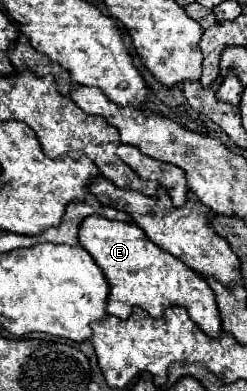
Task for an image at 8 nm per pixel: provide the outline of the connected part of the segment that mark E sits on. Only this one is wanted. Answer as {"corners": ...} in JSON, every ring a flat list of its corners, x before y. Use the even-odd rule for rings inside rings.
{"corners":[[91,215,89,219,85,219,85,223,81,223,81,245,89,251,89,255,107,277,107,283,111,287,111,295,107,301,109,315,127,319,133,307,141,307,157,319,169,307,185,307,191,321,197,323,199,329,209,337,219,339,223,335,215,293,207,285,207,281,183,261,155,245,139,225,109,221,105,217]]}

